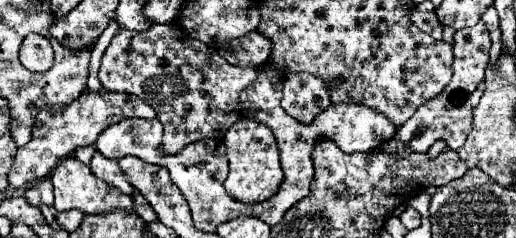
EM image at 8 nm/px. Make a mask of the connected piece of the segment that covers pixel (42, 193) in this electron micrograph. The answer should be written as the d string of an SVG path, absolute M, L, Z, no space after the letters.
M44 178L44 180L40 180L40 184L34 184L32 188L28 188L24 196L28 198L28 202L32 206L42 206L42 204L52 206L54 204L54 196L52 196L52 182L50 182L50 178Z

